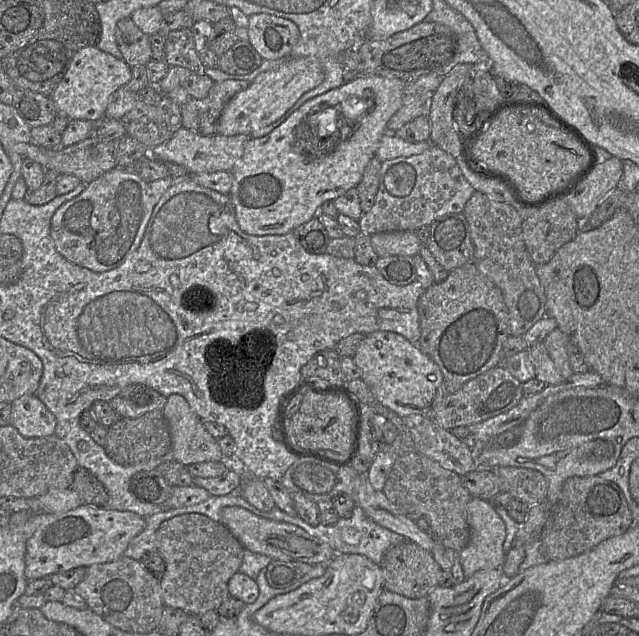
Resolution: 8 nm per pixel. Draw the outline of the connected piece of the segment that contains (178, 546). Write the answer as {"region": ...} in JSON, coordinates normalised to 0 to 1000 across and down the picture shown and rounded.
{"region":[[[294,807],[255,819],[244,836],[246,866],[258,884],[258,899],[249,912],[257,954],[283,958],[313,969],[340,959],[358,939],[357,915],[376,896],[382,876],[382,860],[355,829],[311,807]]]}

